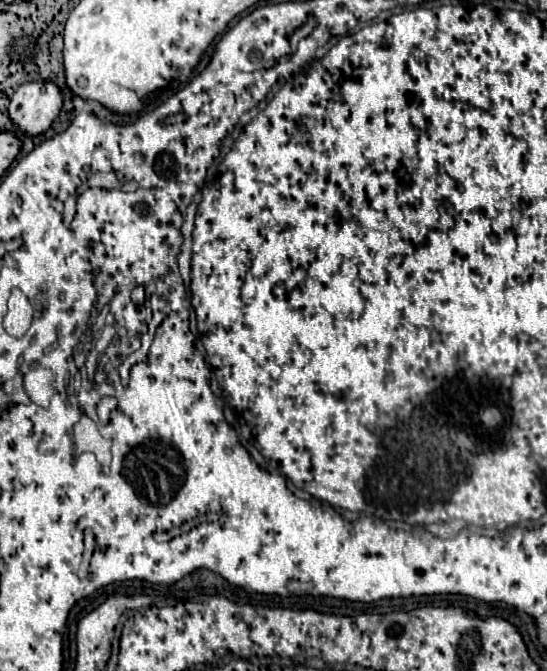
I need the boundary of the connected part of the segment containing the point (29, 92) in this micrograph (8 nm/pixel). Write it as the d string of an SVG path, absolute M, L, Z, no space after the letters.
M52 81L26 83L18 89L8 105L12 123L26 135L42 135L62 109L62 95Z

